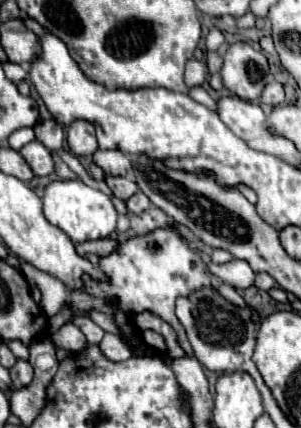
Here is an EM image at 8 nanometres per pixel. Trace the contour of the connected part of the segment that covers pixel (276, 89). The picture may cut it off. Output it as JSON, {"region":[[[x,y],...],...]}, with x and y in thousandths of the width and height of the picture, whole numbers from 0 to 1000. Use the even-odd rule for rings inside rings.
{"region":[[[900,189],[894,199],[880,199],[874,222],[867,222],[867,236],[874,236],[880,245],[900,245],[900,250],[914,250],[914,245],[940,241],[940,236],[947,236],[940,199],[934,199],[934,194],[920,194],[920,189]]]}

